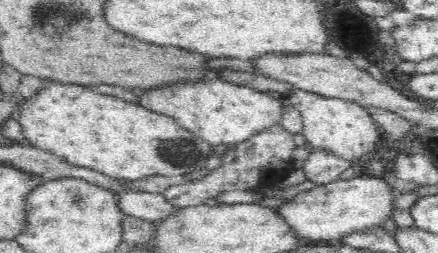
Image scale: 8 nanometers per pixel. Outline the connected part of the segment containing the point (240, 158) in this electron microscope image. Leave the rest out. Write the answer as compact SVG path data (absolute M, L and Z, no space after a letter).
M282 125L275 126L258 136L251 137L249 141L238 143L230 151L226 151L221 156L220 165L208 171L202 179L186 180L180 185L169 188L163 195L168 202L184 208L202 205L208 199L216 199L222 193L230 193L230 191L258 192L260 189L280 183L295 170L292 155L296 147L294 135Z

